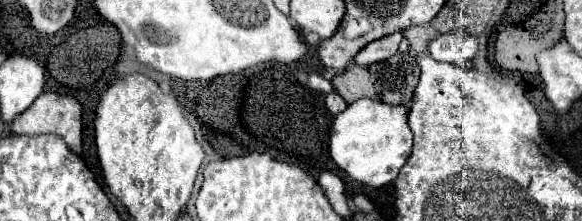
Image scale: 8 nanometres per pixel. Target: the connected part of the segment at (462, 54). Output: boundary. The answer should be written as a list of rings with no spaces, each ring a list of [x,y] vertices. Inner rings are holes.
[[[455,31],[447,35],[439,35],[433,39],[427,47],[427,53],[435,61],[445,61],[445,63],[467,63],[477,55],[477,37],[465,33],[465,31]]]

